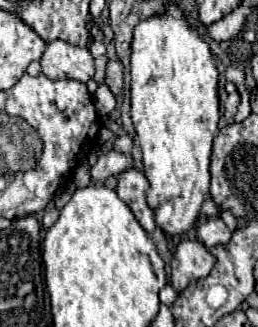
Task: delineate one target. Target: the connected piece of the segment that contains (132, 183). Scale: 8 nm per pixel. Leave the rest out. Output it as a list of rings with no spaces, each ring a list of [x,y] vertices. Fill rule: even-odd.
[[[131,167],[131,169],[127,169],[125,173],[119,175],[117,195],[119,195],[121,201],[125,201],[129,205],[129,209],[137,217],[139,225],[147,233],[153,233],[157,229],[155,213],[147,205],[147,177],[139,169]]]

